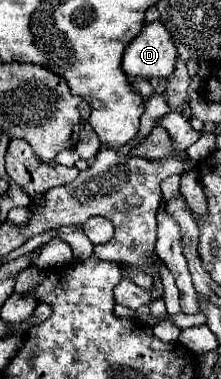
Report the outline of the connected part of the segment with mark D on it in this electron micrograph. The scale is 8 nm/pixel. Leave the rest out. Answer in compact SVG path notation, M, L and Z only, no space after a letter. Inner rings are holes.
M143 22L141 32L125 48L123 70L129 76L165 78L173 72L177 58L171 34L161 22Z

